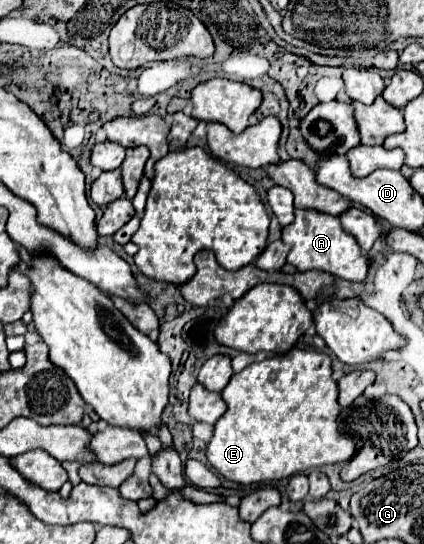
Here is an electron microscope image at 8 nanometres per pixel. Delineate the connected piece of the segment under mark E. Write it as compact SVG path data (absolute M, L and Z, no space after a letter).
M293 348L285 356L271 356L249 364L229 380L221 394L227 402L227 412L215 424L213 438L207 446L207 460L227 480L239 484L281 480L309 468L345 462L353 458L357 450L353 440L345 438L337 428L341 406L337 402L337 384L331 378L331 358L327 354Z

